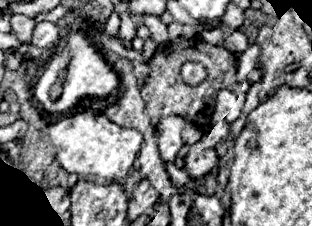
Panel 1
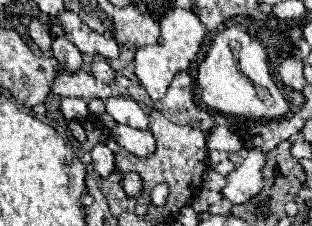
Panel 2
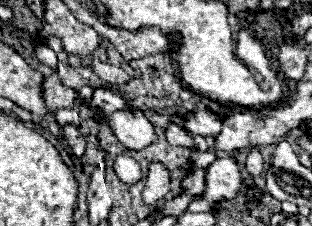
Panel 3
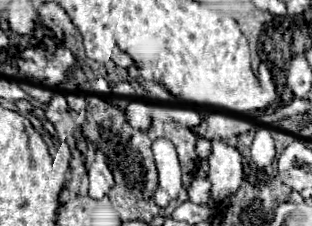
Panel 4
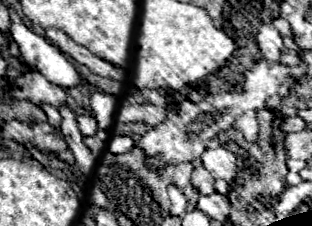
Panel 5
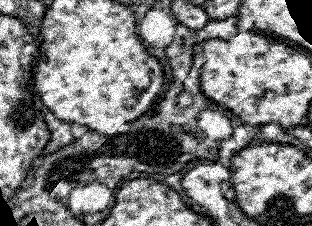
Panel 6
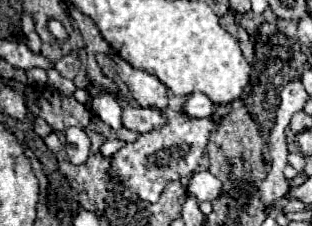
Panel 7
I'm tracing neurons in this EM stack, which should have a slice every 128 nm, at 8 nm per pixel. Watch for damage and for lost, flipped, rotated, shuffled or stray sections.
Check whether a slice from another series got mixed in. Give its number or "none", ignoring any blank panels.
6

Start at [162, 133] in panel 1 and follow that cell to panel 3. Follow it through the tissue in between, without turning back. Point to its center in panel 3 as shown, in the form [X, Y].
[105, 101]

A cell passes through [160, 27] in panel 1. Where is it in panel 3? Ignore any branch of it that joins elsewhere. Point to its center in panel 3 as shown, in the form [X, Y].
[194, 184]

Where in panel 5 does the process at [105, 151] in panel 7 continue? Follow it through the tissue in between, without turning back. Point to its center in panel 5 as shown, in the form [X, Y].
[120, 145]

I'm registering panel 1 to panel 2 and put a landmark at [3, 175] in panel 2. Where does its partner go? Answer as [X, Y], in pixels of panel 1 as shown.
[302, 190]

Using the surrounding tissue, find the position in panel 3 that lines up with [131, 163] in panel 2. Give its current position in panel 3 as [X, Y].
[126, 153]

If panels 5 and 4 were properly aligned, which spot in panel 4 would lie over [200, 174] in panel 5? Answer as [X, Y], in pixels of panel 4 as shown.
[199, 169]

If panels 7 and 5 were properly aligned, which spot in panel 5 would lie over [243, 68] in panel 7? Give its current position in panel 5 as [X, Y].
[211, 41]

